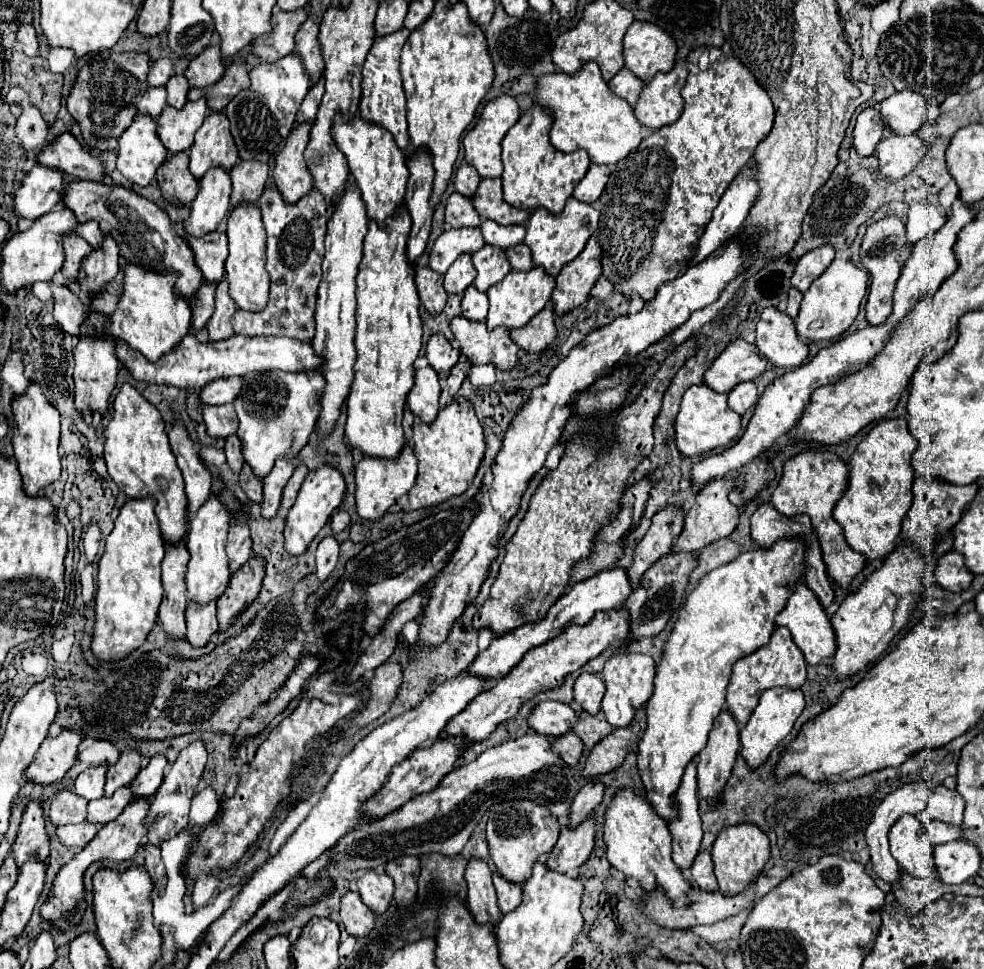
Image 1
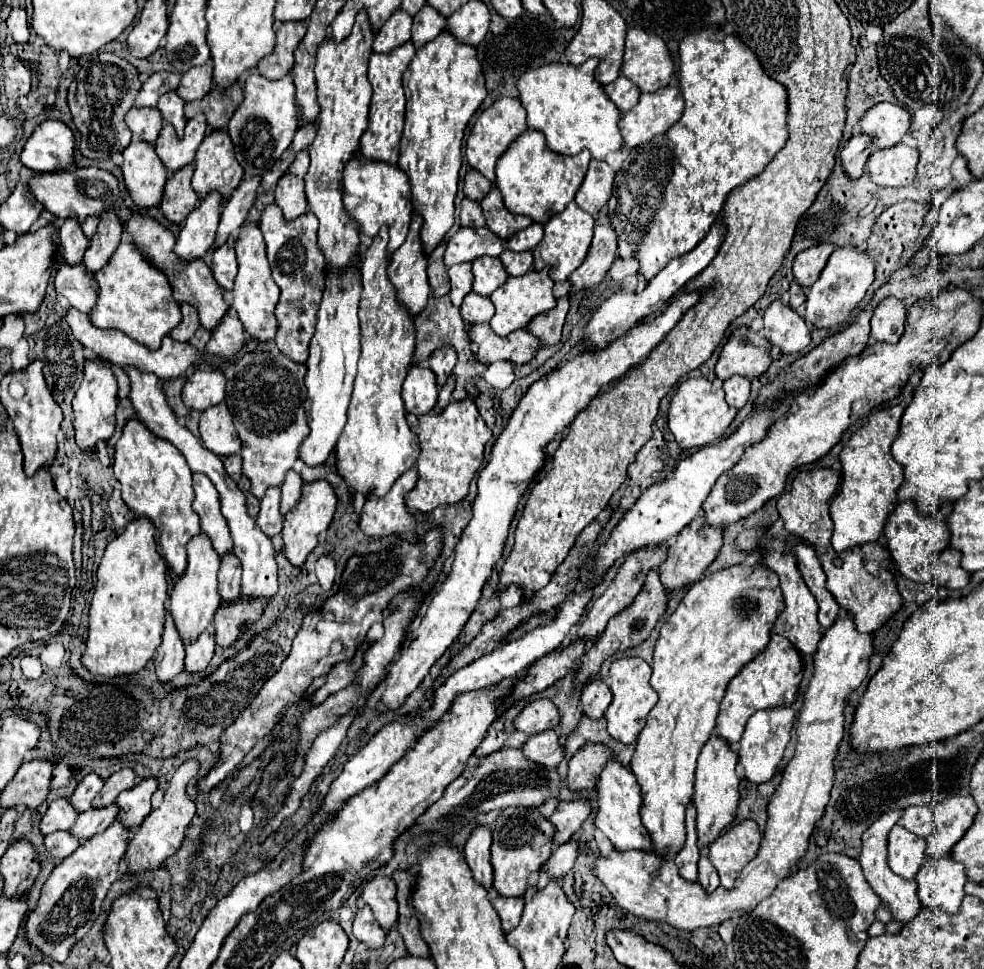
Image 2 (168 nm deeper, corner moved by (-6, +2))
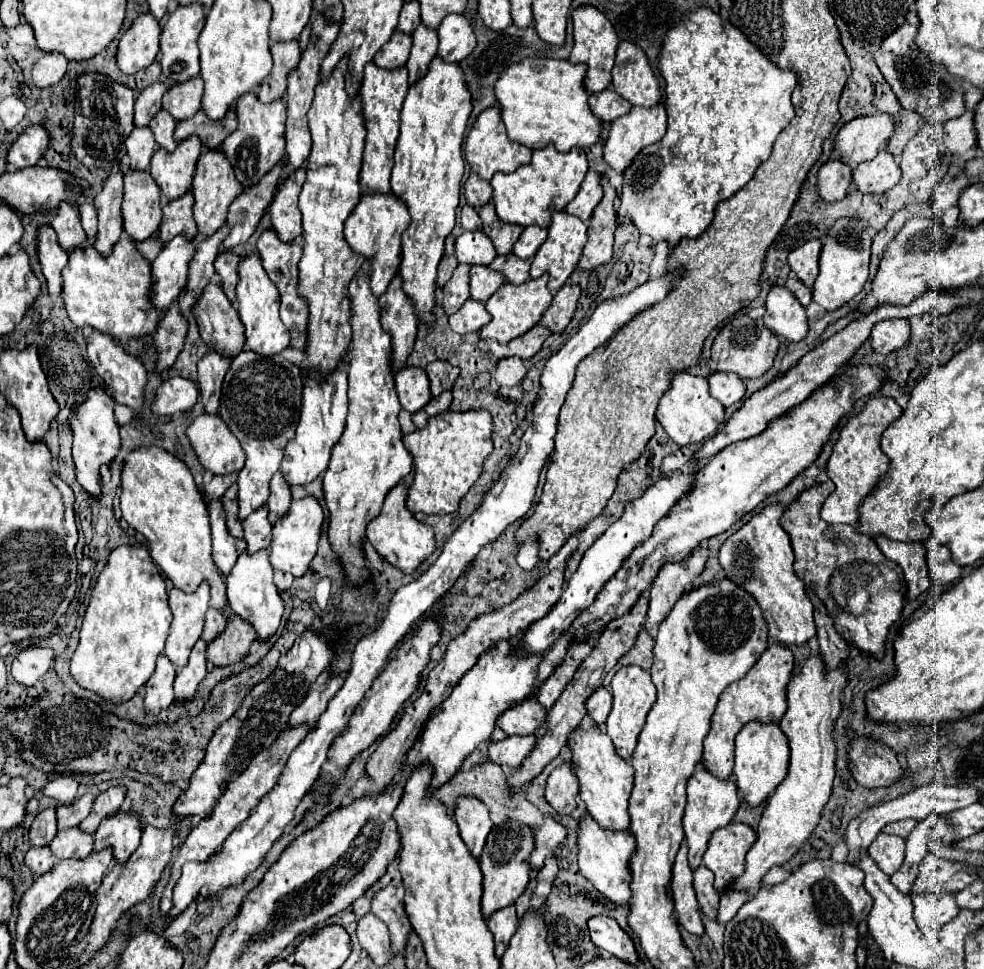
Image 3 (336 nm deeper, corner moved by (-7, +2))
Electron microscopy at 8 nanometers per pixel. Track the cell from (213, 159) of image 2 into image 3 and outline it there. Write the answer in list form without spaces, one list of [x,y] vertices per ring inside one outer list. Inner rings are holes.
[[[204,151],[198,159],[196,173],[194,173],[194,183],[192,183],[192,195],[194,195],[194,221],[198,225],[198,231],[204,237],[214,235],[224,223],[226,223],[226,213],[230,203],[242,193],[240,183],[232,175],[232,165],[228,159],[224,159],[222,151]]]

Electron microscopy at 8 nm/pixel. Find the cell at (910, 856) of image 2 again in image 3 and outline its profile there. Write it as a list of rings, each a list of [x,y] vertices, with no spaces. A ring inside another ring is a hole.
[[[878,833],[872,845],[868,847],[868,855],[886,875],[894,875],[904,861],[904,839],[896,835]]]

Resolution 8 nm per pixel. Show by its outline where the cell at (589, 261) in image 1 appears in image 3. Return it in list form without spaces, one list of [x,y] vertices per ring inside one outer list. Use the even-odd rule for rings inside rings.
[[[602,177],[604,197],[596,205],[592,219],[588,223],[588,243],[584,245],[584,253],[580,257],[580,269],[594,269],[612,259],[614,245],[614,229],[616,229],[616,191],[610,187],[608,177]]]

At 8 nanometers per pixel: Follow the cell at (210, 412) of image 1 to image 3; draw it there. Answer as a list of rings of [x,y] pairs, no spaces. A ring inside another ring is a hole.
[[[204,413],[196,417],[188,425],[186,437],[206,471],[214,475],[228,475],[244,467],[244,449],[218,415]]]

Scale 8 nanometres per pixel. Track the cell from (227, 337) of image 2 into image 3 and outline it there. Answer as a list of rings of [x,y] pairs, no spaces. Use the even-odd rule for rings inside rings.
[[[216,351],[206,353],[198,361],[198,385],[200,385],[200,395],[206,407],[206,413],[216,415],[218,413],[218,401],[220,401],[220,389],[222,389],[222,379],[230,367],[230,359],[222,357]]]

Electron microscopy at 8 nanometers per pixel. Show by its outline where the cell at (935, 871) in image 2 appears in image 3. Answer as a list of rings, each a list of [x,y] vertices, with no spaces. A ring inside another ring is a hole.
[[[936,893],[936,895],[914,895],[914,921],[922,931],[940,931],[948,921],[958,915],[958,905],[954,901],[956,893]]]

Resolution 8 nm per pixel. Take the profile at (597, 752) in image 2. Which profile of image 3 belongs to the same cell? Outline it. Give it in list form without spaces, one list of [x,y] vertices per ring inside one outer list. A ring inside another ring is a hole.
[[[564,763],[550,773],[544,797],[558,811],[558,815],[570,815],[576,811],[572,809],[576,795],[578,795],[576,775],[574,771],[570,771],[570,763]]]

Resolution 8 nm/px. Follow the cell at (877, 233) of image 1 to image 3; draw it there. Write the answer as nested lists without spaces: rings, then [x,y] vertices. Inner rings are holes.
[[[886,319],[876,323],[870,333],[870,343],[876,353],[888,355],[892,351],[902,349],[910,343],[910,325],[908,319]]]

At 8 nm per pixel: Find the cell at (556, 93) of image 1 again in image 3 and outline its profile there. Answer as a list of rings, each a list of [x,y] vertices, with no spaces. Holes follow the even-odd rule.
[[[528,57],[508,65],[494,85],[494,95],[510,141],[530,149],[542,149],[546,143],[554,143],[562,153],[570,147],[584,149],[594,145],[600,139],[602,123],[588,111],[588,93],[582,87],[586,69],[584,63],[572,65],[570,61],[552,57]]]

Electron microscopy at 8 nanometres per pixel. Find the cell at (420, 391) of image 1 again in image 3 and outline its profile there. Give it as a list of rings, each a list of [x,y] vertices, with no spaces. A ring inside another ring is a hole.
[[[404,367],[394,375],[396,393],[402,409],[416,413],[430,401],[430,383],[420,367]]]

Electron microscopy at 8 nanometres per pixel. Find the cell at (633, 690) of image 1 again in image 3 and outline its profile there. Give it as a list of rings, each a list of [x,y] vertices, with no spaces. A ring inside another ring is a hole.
[[[628,665],[628,667],[622,667],[612,677],[612,697],[614,697],[614,703],[612,703],[612,711],[608,715],[608,721],[606,721],[606,729],[608,729],[608,735],[614,743],[614,747],[616,747],[616,753],[622,759],[630,759],[632,751],[636,747],[638,735],[642,731],[644,719],[656,701],[656,687],[650,679],[650,673],[646,673],[644,669],[640,669],[636,665]]]

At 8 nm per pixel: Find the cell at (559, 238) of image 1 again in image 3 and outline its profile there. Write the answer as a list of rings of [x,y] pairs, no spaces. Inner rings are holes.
[[[554,211],[552,215],[552,225],[548,227],[548,239],[542,243],[542,247],[538,249],[538,253],[532,259],[532,267],[530,267],[530,279],[538,279],[540,275],[548,273],[548,289],[550,291],[558,291],[562,289],[562,285],[568,281],[568,277],[572,275],[572,271],[578,265],[578,259],[582,255],[584,243],[586,243],[586,223],[576,219],[574,215],[568,215],[564,211]]]

